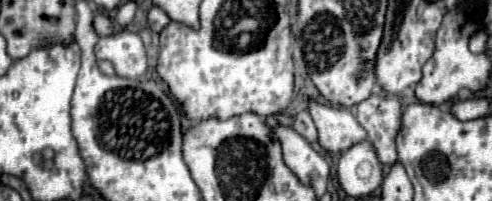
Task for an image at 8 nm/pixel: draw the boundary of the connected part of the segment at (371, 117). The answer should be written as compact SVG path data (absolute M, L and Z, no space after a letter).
M371 94L359 104L359 124L367 130L369 142L375 146L379 160L389 166L397 162L395 138L401 128L401 102L397 96Z

